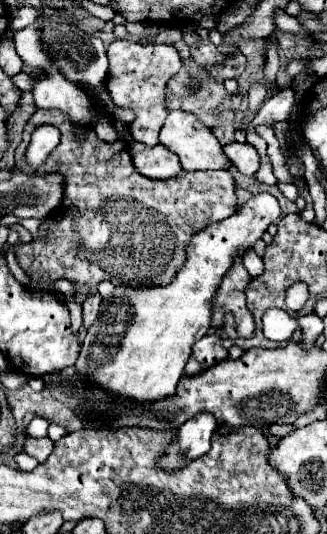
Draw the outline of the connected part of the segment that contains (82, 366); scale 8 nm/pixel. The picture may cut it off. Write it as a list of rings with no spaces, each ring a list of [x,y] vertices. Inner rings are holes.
[[[258,193],[232,217],[212,223],[192,235],[186,249],[186,261],[168,285],[144,289],[116,287],[112,295],[102,301],[100,315],[84,337],[76,361],[78,373],[86,373],[98,387],[124,399],[148,403],[172,397],[184,375],[192,345],[210,329],[212,301],[224,275],[232,269],[234,259],[250,251],[278,217],[280,205],[276,197]]]

